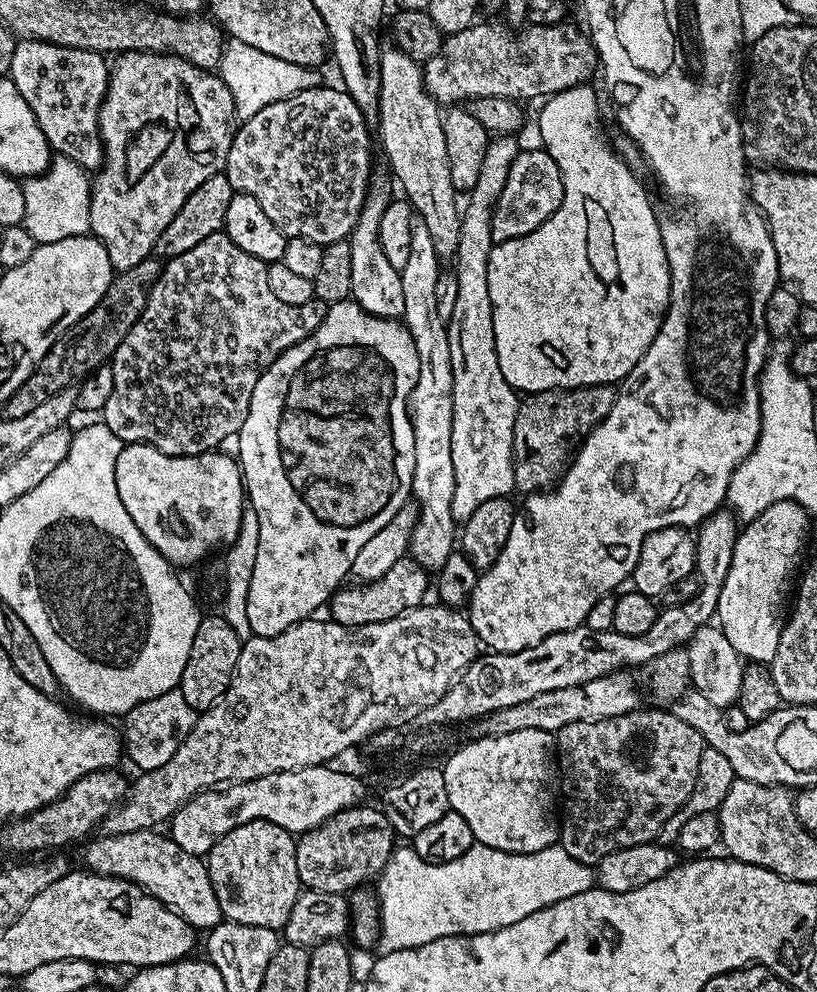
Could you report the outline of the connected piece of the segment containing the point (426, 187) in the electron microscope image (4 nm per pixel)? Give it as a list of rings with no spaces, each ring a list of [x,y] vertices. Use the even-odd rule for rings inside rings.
[[[395,46],[385,47],[383,51],[381,51],[380,53],[380,89],[378,90],[378,106],[376,107],[376,115],[374,117],[374,120],[375,120],[375,123],[376,122],[380,123],[380,140],[378,136],[379,147],[380,147],[380,144],[382,147],[384,147],[384,156],[386,159],[388,159],[389,166],[392,167],[393,173],[391,172],[391,175],[394,177],[394,180],[395,180],[394,175],[396,175],[396,180],[398,183],[400,183],[401,190],[404,191],[404,192],[401,192],[403,199],[407,200],[408,203],[412,205],[413,213],[415,213],[415,215],[419,218],[419,220],[421,220],[422,222],[426,222],[426,230],[430,230],[430,239],[434,241],[434,250],[435,252],[437,252],[438,258],[442,262],[444,262],[444,261],[447,261],[449,258],[455,257],[456,251],[458,250],[458,238],[460,237],[460,218],[461,218],[462,212],[461,212],[461,209],[458,207],[458,204],[456,208],[456,199],[458,199],[458,193],[455,186],[453,186],[452,184],[452,179],[450,178],[450,162],[446,158],[446,134],[444,133],[444,117],[442,115],[442,108],[441,108],[441,105],[437,104],[436,101],[432,99],[432,95],[430,95],[429,92],[426,91],[424,88],[424,74],[423,74],[421,65],[417,63],[417,61],[411,60],[406,54],[402,54],[400,51],[396,49]]]

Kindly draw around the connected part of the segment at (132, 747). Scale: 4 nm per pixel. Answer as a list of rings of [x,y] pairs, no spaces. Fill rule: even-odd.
[[[172,688],[147,702],[140,702],[125,713],[122,727],[124,752],[139,771],[149,772],[168,762],[182,744],[198,719],[197,709],[190,706],[179,688]]]

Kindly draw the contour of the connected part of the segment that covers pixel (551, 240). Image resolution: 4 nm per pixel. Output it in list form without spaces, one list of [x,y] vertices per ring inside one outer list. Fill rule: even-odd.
[[[591,83],[575,84],[570,90],[562,90],[558,94],[547,97],[543,101],[544,104],[540,108],[540,140],[545,152],[548,152],[554,162],[558,162],[558,170],[562,174],[562,186],[564,187],[564,197],[560,203],[560,208],[550,218],[546,218],[546,222],[542,222],[542,226],[538,226],[538,230],[534,230],[530,234],[526,234],[522,238],[510,238],[501,244],[493,243],[490,250],[490,266],[488,267],[488,281],[490,282],[490,302],[492,303],[492,317],[494,318],[494,342],[496,343],[496,353],[498,354],[498,366],[502,366],[502,374],[506,378],[506,382],[510,382],[510,386],[516,389],[520,394],[531,394],[533,392],[545,392],[551,388],[581,388],[582,386],[590,386],[591,384],[611,384],[619,385],[628,375],[630,370],[634,370],[634,366],[642,358],[642,354],[646,354],[646,350],[650,346],[650,342],[654,342],[654,338],[658,334],[658,330],[664,321],[664,315],[668,309],[668,295],[670,294],[670,270],[666,262],[666,250],[662,246],[662,234],[660,233],[661,221],[656,220],[656,212],[652,209],[652,204],[648,201],[648,192],[640,185],[640,180],[631,172],[629,161],[625,160],[611,143],[604,141],[604,132],[600,129],[600,104],[596,101],[596,92],[592,89]]]

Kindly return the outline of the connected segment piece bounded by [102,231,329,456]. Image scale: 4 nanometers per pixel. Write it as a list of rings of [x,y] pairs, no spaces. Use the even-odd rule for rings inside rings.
[[[223,231],[210,234],[210,238],[202,238],[202,242],[198,242],[198,246],[186,250],[186,254],[171,257],[161,267],[160,276],[154,282],[152,289],[148,291],[148,301],[138,322],[134,322],[134,326],[130,326],[130,334],[126,334],[126,338],[122,338],[118,350],[110,361],[114,370],[114,390],[110,393],[110,399],[106,401],[102,413],[102,423],[110,430],[114,430],[114,434],[124,444],[149,444],[162,450],[162,454],[171,456],[199,456],[202,452],[219,449],[226,438],[239,433],[248,413],[254,386],[258,386],[258,378],[262,378],[264,371],[290,346],[294,346],[305,340],[310,334],[314,334],[314,330],[318,330],[318,326],[322,326],[322,318],[326,318],[329,309],[329,305],[315,298],[300,308],[286,306],[286,302],[278,302],[278,298],[274,298],[274,294],[270,290],[270,282],[266,282],[267,269],[268,264],[265,261],[254,258],[254,254],[246,254],[246,250],[242,250],[242,246],[234,246],[232,239],[224,235]]]

